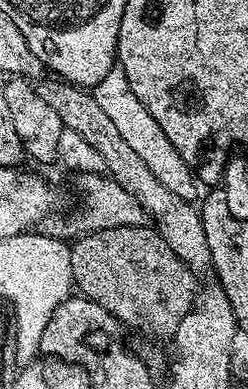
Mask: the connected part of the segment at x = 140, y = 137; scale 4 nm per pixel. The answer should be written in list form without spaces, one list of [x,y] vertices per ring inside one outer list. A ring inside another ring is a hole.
[[[118,66],[111,69],[103,80],[92,87],[91,91],[97,104],[115,125],[117,132],[124,141],[128,142],[129,148],[132,148],[133,152],[144,161],[149,172],[153,172],[153,176],[156,176],[157,180],[160,180],[161,184],[169,188],[174,195],[180,196],[186,202],[196,203],[200,194],[197,190],[199,184],[195,175],[177,148],[170,143],[169,136],[162,131],[160,124],[145,108],[145,104],[142,104],[141,100],[134,95],[124,70]]]

